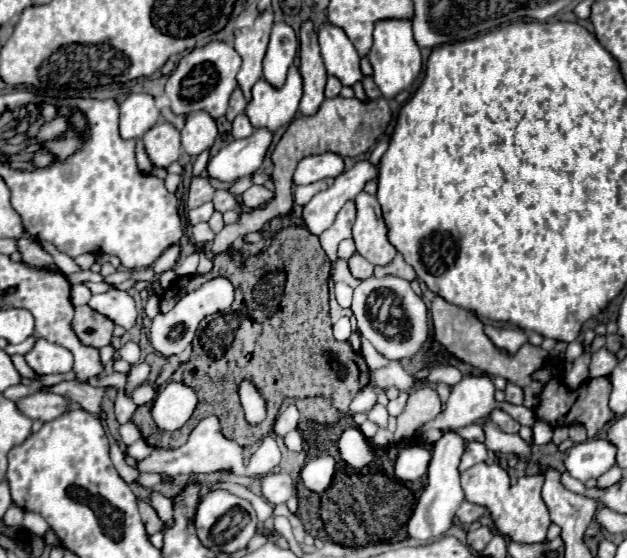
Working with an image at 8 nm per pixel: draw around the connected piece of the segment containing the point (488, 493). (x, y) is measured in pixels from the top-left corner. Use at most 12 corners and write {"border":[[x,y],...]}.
{"border":[[500,466],[460,474],[464,498],[482,504],[496,532],[544,542],[550,526],[542,476],[526,478],[526,500],[512,500]]}

